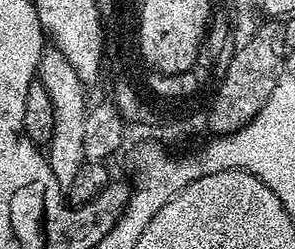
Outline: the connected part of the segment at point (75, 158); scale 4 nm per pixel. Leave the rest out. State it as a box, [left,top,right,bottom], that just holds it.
[36,47,88,189]

